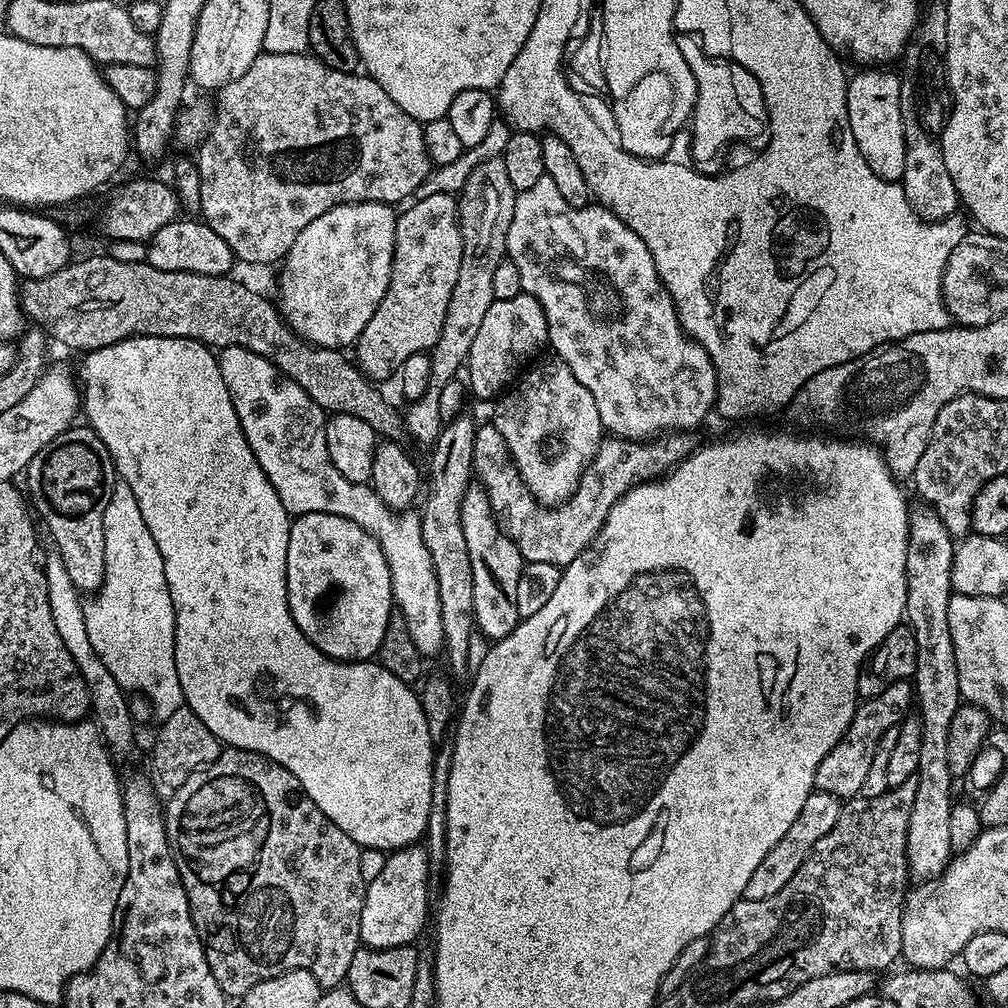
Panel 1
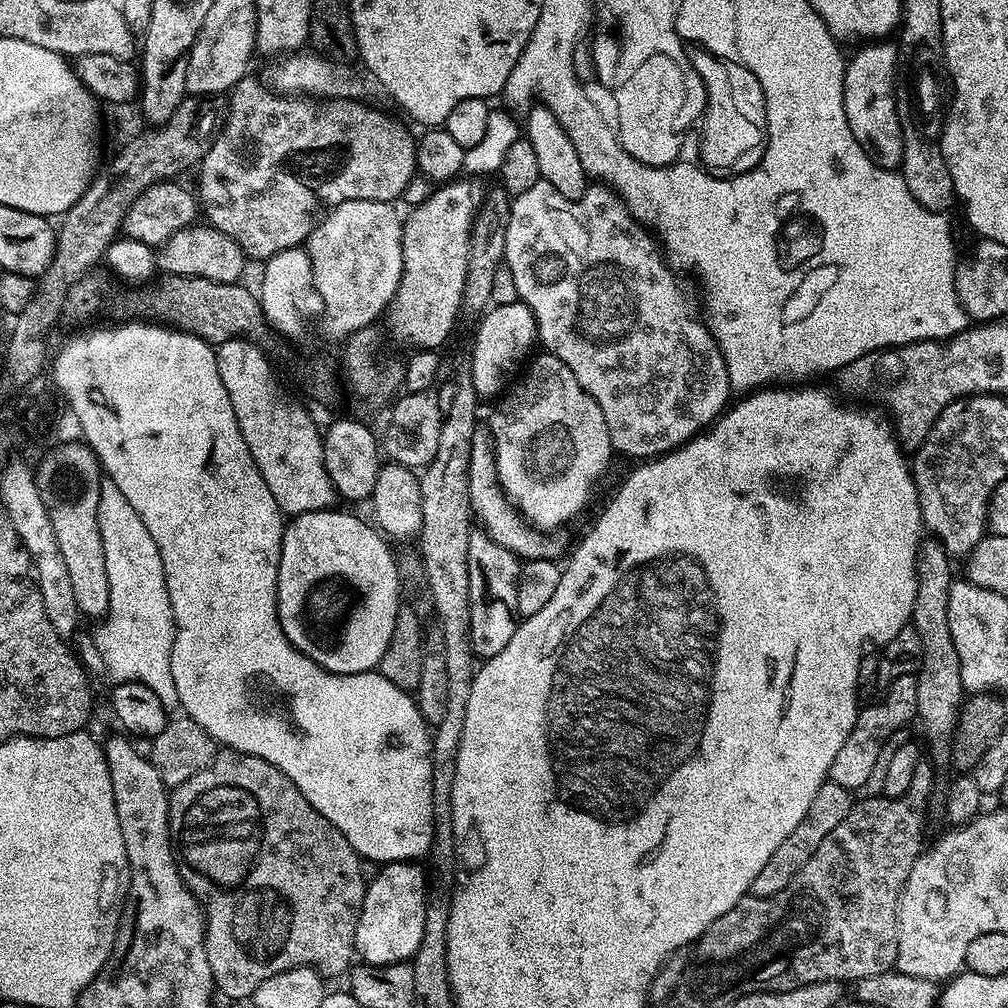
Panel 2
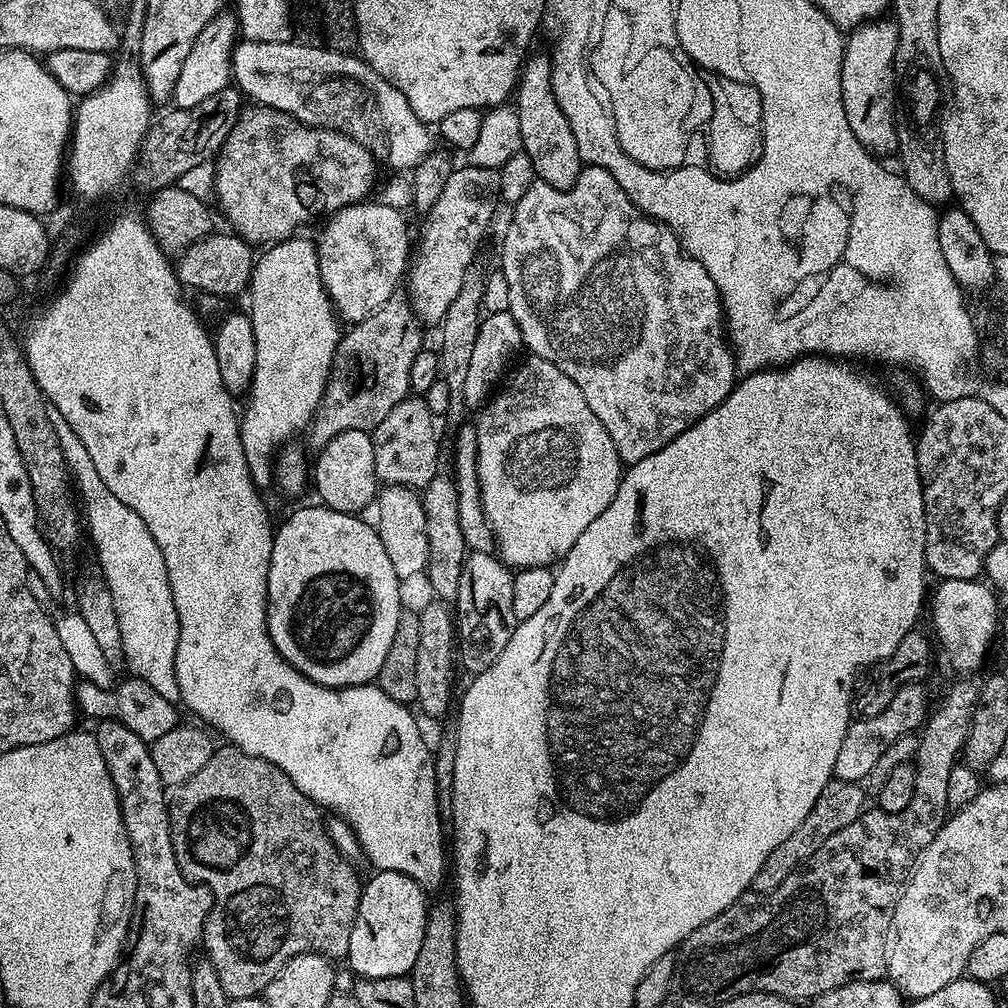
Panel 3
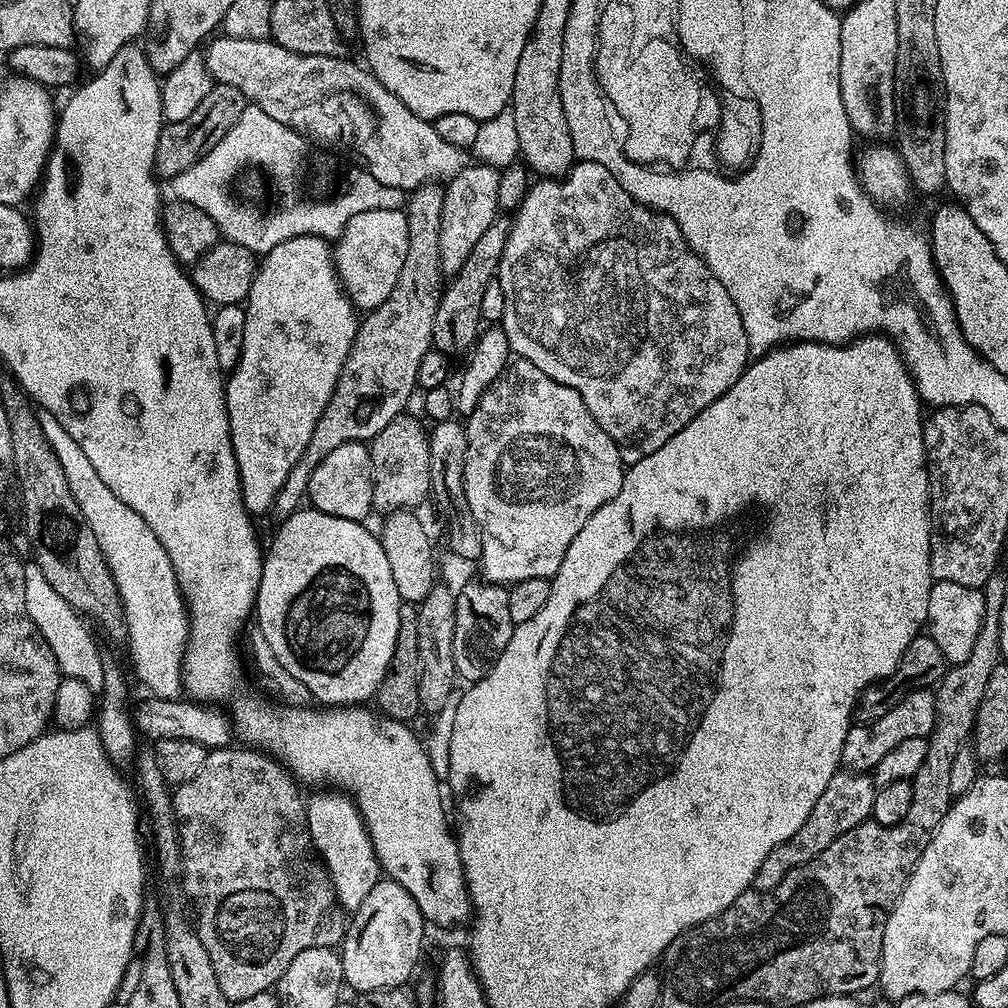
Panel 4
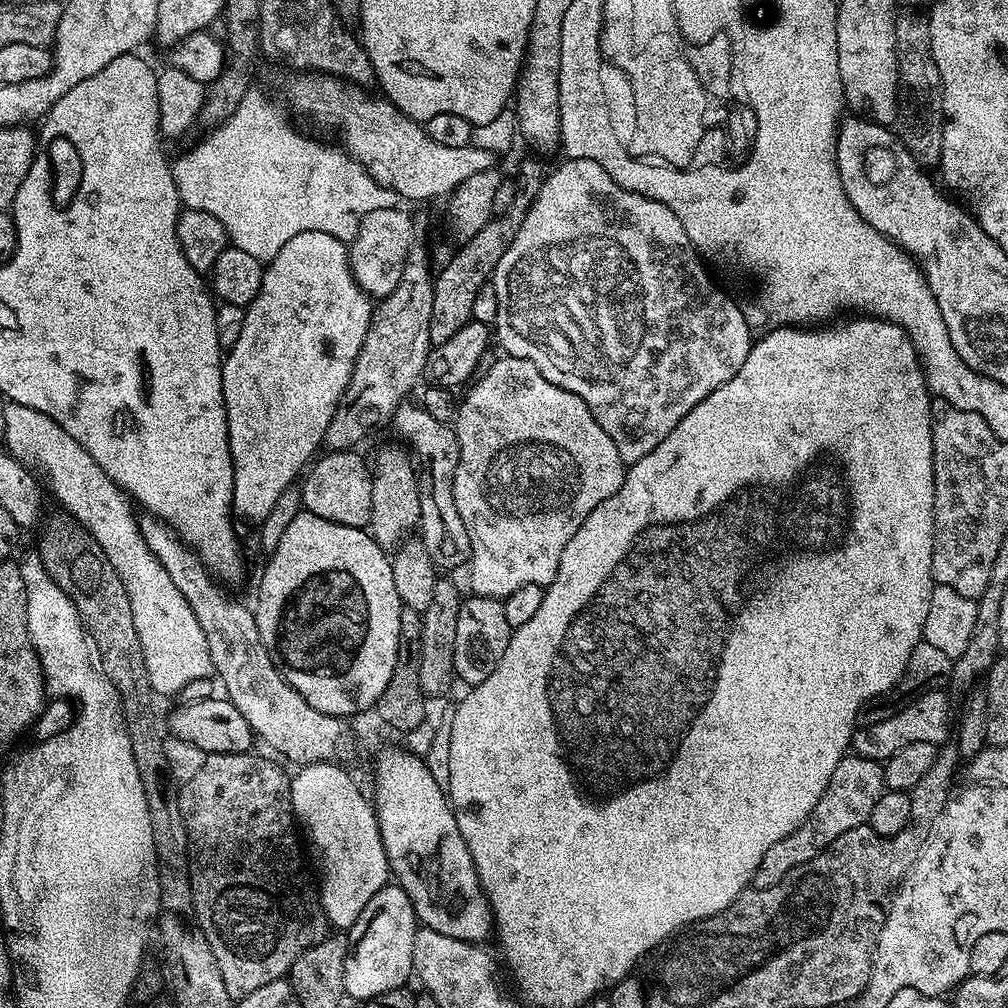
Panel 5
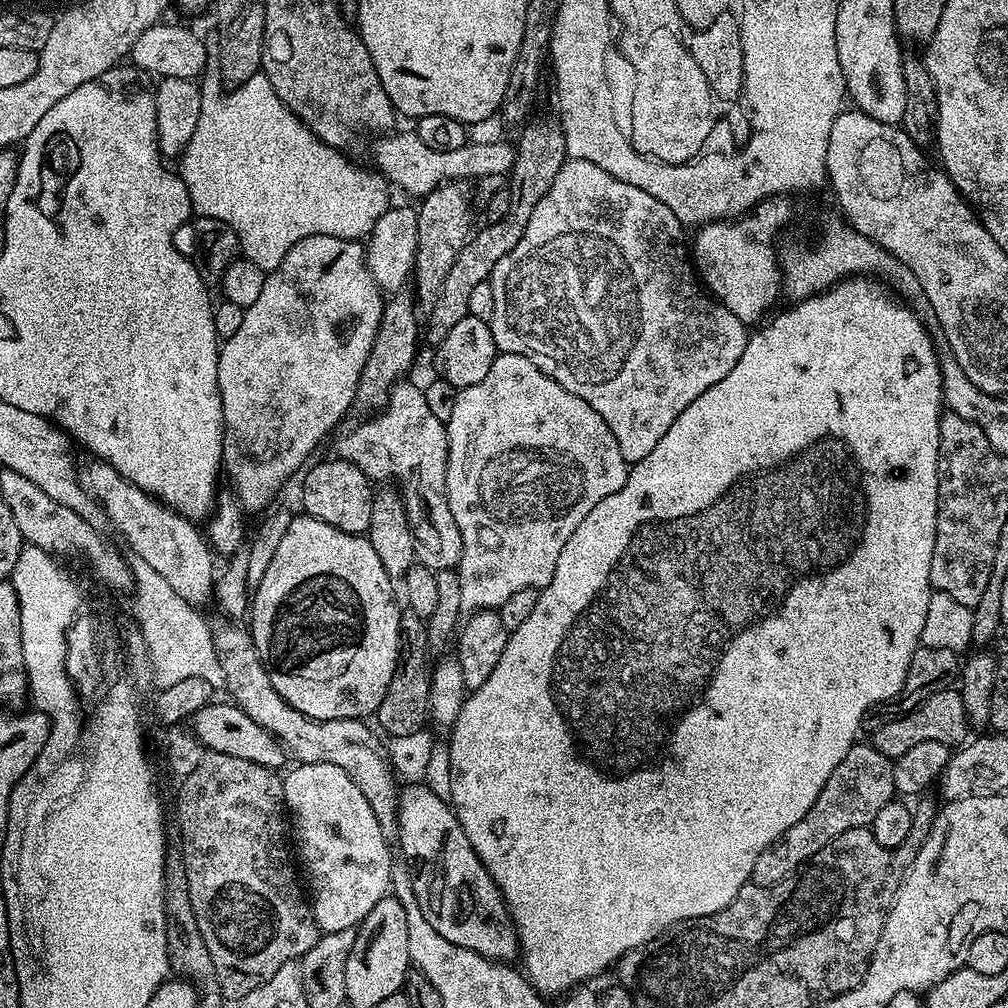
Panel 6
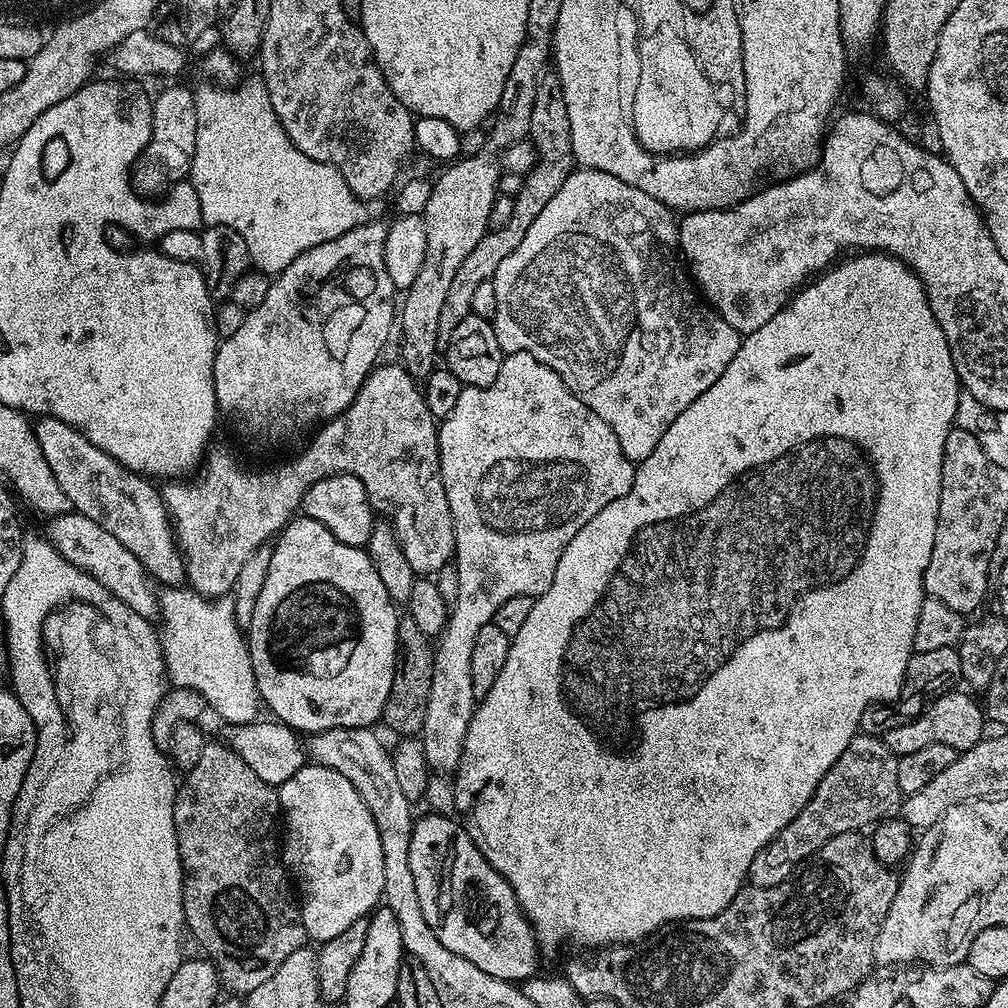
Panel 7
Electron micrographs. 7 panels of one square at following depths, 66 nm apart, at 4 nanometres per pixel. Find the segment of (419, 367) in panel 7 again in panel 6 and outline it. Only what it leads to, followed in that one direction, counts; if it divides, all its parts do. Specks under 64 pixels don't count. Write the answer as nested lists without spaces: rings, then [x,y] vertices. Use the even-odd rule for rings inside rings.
[[[452,180],[438,186],[429,196],[419,201],[416,213],[418,246],[411,279],[414,284],[416,280],[414,296],[421,305],[431,306],[438,302],[438,294],[442,294],[442,284],[446,282],[446,274],[450,274],[450,266],[454,266],[454,258],[458,258],[460,251],[474,235],[472,200],[474,201],[473,185],[466,180]]]

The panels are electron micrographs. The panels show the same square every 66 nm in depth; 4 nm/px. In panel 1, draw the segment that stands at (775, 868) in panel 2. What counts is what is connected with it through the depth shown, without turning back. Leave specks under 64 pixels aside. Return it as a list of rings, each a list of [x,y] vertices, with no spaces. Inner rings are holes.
[[[813,790],[810,798],[806,798],[806,803],[802,806],[798,818],[794,818],[794,826],[790,826],[790,830],[786,830],[786,834],[782,834],[778,846],[774,846],[774,850],[770,850],[770,854],[766,854],[766,858],[762,858],[758,870],[754,870],[750,882],[746,882],[743,899],[774,898],[774,894],[778,894],[778,890],[782,890],[782,886],[786,886],[786,882],[790,882],[790,878],[794,878],[794,874],[800,869],[802,862],[806,862],[806,858],[814,850],[814,846],[818,846],[818,842],[822,842],[822,838],[826,838],[826,834],[830,834],[830,830],[834,830],[834,822],[838,822],[841,811],[840,797]]]

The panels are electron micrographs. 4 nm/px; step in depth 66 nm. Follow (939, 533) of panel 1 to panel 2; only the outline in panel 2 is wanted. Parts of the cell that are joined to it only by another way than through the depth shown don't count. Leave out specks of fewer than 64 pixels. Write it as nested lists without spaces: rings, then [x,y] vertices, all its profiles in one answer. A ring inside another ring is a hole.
[[[928,538],[921,543],[916,556],[916,597],[910,621],[911,627],[918,630],[918,638],[922,642],[922,662],[915,675],[918,686],[916,715],[919,723],[924,723],[924,736],[932,747],[933,758],[930,760],[937,769],[949,767],[952,759],[951,739],[960,718],[960,705],[966,699],[958,652],[954,650],[948,626],[948,591],[954,579],[948,563],[950,557],[937,540]]]

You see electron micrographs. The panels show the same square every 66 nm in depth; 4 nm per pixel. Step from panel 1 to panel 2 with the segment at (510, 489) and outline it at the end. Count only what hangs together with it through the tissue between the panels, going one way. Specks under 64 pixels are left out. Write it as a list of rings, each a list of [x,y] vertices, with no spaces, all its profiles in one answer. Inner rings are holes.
[[[477,426],[474,438],[470,441],[468,451],[468,486],[472,514],[482,523],[483,531],[496,544],[501,544],[506,550],[513,552],[521,561],[525,560],[556,560],[563,557],[564,544],[556,540],[556,536],[533,530],[509,505],[504,491],[500,489],[496,478],[496,449],[492,443],[492,434],[487,427]]]

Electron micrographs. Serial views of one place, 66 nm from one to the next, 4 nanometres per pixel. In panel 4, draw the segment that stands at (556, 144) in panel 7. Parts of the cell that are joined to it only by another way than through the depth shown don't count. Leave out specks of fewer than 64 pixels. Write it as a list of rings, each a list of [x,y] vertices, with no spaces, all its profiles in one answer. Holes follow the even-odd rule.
[[[497,218],[474,242],[474,250],[466,254],[466,262],[451,277],[452,280],[443,285],[436,301],[434,326],[432,327],[432,348],[444,353],[449,358],[463,357],[471,353],[472,345],[480,337],[482,331],[482,298],[486,294],[486,286],[490,281],[497,279],[500,270],[500,259],[506,250],[508,235],[512,229],[512,220]],[[464,352],[464,353],[463,353]]]

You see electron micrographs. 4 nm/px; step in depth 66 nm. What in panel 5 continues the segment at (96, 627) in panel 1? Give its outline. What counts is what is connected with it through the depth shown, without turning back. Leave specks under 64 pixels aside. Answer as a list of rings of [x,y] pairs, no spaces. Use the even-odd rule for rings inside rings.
[[[11,402],[3,406],[5,408],[2,419],[6,424],[6,430],[2,434],[2,440],[8,455],[15,458],[19,464],[27,464],[33,470],[41,468],[44,471],[53,494],[60,499],[61,506],[69,512],[67,515],[91,534],[94,542],[102,546],[102,554],[106,554],[110,566],[118,570],[118,578],[122,578],[122,586],[126,586],[126,598],[130,598],[130,614],[134,614],[134,630],[142,646],[142,658],[148,675],[149,688],[157,697],[172,696],[195,680],[204,680],[208,675],[211,677],[214,669],[210,650],[206,646],[206,634],[202,626],[198,626],[198,618],[194,618],[192,604],[186,602],[186,598],[182,598],[182,590],[174,586],[174,581],[171,580],[170,574],[166,574],[162,562],[158,562],[150,546],[146,546],[140,533],[137,513],[132,513],[125,493],[121,492],[118,485],[104,473],[102,466],[98,466],[98,462],[94,462],[94,458],[90,458],[90,454],[86,454],[86,450],[78,446],[78,442],[74,442],[74,438],[70,438],[70,434],[66,434],[66,430],[62,430],[58,422],[54,422],[54,418],[30,406]]]

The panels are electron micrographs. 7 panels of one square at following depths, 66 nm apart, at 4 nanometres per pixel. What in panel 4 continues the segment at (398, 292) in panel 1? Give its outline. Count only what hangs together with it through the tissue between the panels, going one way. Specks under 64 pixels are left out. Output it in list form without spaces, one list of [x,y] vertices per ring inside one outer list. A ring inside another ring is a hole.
[[[479,162],[464,168],[447,181],[442,202],[442,226],[440,227],[440,266],[445,273],[454,274],[466,262],[466,254],[474,250],[474,242],[498,218],[498,178],[501,169],[491,168]]]

